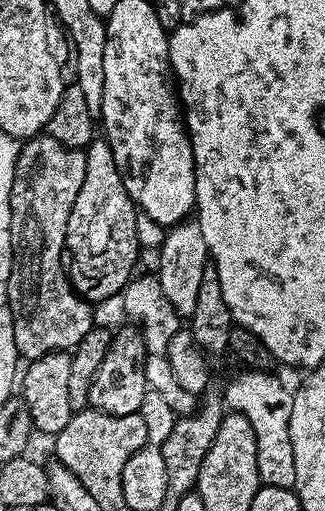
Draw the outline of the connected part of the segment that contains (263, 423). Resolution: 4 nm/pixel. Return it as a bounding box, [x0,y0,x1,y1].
[223,370,296,489]

